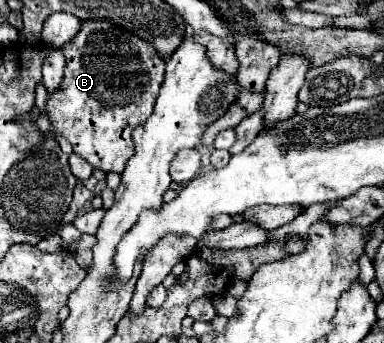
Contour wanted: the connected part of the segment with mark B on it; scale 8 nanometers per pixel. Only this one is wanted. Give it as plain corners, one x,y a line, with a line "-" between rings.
82,22
80,32
70,42
66,42
62,50
66,56
62,86
48,96
46,106
42,110
42,114
48,116
52,124
50,132
54,136
64,136
72,144
74,154
82,156
94,168
102,172
122,174
128,158
134,154
132,130
146,122
154,112
154,102
164,82
166,62
156,54
150,44
146,46
146,42
142,42
138,36
110,22

